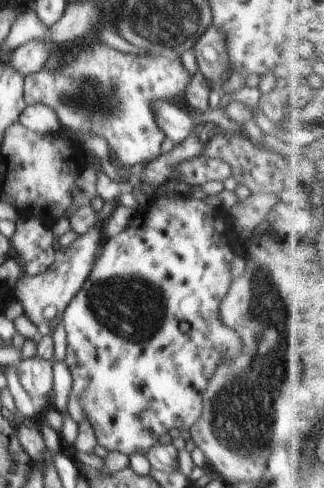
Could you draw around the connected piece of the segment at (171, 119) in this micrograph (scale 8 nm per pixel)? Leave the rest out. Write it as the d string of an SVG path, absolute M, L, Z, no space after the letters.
M157 101L153 105L153 111L159 128L166 138L172 140L174 145L185 142L196 126L194 118L172 102Z

